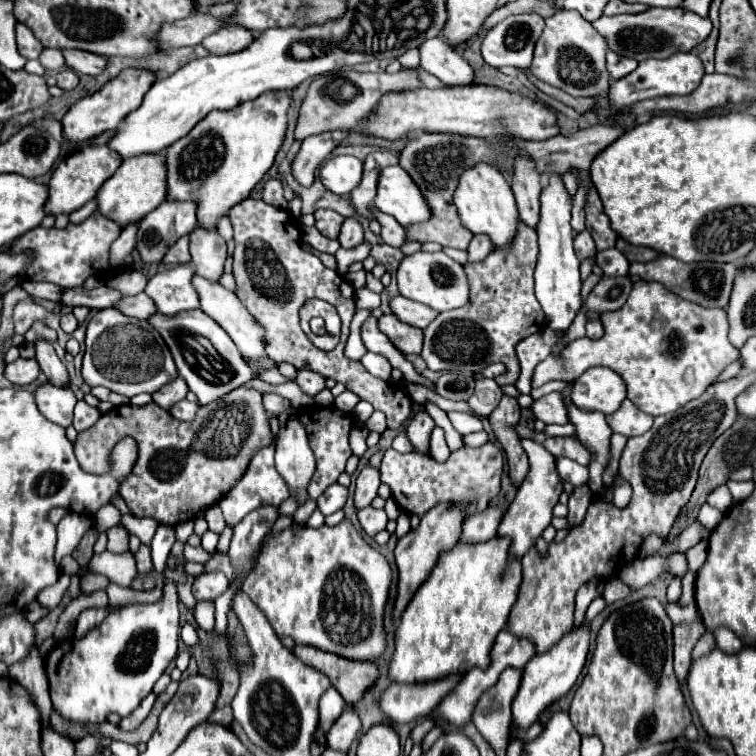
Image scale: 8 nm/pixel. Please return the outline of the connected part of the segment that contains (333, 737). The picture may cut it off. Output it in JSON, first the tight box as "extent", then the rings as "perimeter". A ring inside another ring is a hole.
{"extent":[328,707,362,751],"perimeter":[[[346,707],[342,711],[342,715],[338,717],[338,721],[334,723],[334,727],[330,729],[328,747],[336,749],[336,751],[348,751],[348,747],[356,739],[356,733],[358,733],[360,725],[362,725],[360,717],[352,709]]]}

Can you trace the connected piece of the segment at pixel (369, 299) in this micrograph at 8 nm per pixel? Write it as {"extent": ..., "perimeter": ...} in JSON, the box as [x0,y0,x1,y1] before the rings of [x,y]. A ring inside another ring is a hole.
{"extent":[354,287,380,311],"perimeter":[[[362,287],[354,291],[354,303],[356,303],[356,311],[358,309],[372,309],[372,307],[380,307],[380,295],[376,295],[374,291]]]}

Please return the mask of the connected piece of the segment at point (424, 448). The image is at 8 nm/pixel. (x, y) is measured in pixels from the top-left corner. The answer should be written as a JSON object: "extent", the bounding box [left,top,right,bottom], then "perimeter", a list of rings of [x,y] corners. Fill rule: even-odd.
{"extent":[406,411,434,455],"perimeter":[[[420,411],[420,413],[414,415],[410,425],[406,427],[406,435],[408,435],[408,439],[410,439],[416,453],[428,455],[432,429],[434,429],[434,419],[426,411]]]}

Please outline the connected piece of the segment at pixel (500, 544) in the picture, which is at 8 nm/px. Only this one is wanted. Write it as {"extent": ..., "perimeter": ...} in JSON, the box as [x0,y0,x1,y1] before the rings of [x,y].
{"extent":[390,537,522,683],"perimeter":[[[494,537],[484,543],[456,543],[452,549],[444,551],[402,613],[402,621],[396,631],[396,651],[390,663],[390,679],[396,683],[424,683],[438,681],[454,673],[464,675],[472,667],[486,669],[490,665],[494,639],[506,627],[510,609],[518,599],[520,583],[522,565],[518,559],[510,557],[508,537]]]}

